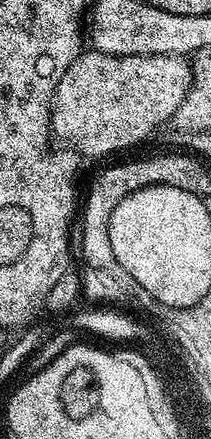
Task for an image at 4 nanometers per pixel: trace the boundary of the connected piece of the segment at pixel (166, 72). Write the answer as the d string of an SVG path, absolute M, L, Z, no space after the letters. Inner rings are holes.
M92 49L82 50L71 61L67 73L63 73L53 94L53 109L49 113L52 138L86 160L101 159L143 142L156 127L168 124L179 105L183 105L193 84L193 67L189 62L180 55L108 55Z

